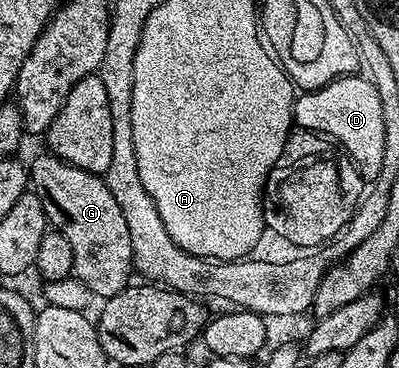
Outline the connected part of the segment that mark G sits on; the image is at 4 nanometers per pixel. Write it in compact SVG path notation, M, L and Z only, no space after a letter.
M45 155L29 161L28 180L33 191L44 194L49 207L58 211L55 216L53 213L52 220L58 223L55 224L57 231L68 238L68 246L72 246L72 275L84 282L95 297L119 294L131 283L130 272L132 276L135 271L132 237L128 234L128 222L124 222L120 202L112 198L112 190L108 190L102 176L80 170L59 156Z

